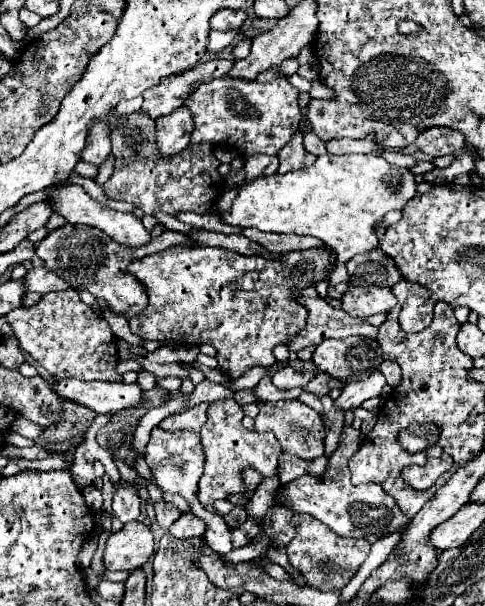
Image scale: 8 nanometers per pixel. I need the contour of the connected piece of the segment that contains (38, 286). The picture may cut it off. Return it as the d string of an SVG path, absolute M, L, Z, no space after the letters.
M45 267L27 271L23 285L25 285L25 291L35 291L35 293L41 293L41 295L49 293L49 291L65 291L69 287L61 277L47 271Z

